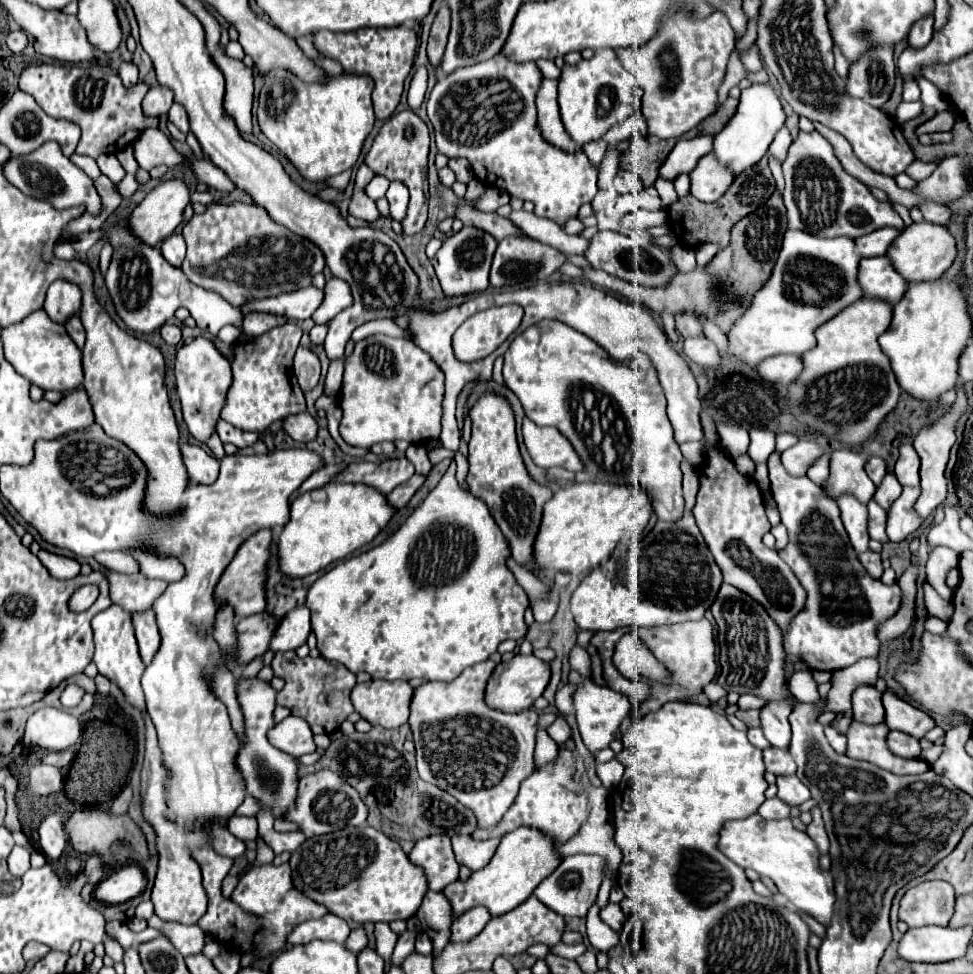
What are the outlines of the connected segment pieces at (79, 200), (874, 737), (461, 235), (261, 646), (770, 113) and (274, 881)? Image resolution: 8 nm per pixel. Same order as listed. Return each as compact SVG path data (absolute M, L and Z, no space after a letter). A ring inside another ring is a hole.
M53 142L43 144L41 148L37 148L37 152L31 152L25 156L11 156L3 164L3 172L5 172L5 178L27 196L51 202L59 210L83 204L89 214L99 214L101 202L91 178L81 168L77 168L67 156L63 156L61 148L57 148L57 144Z
M853 722L847 732L847 756L863 762L871 762L883 770L893 774L921 774L929 768L923 760L903 760L899 756L891 756L885 738L889 728L885 724L867 726L861 722Z
M463 226L459 232L447 238L433 258L433 268L437 272L443 292L447 296L459 296L459 294L487 290L489 288L489 268L491 268L495 248L497 248L497 240L485 234L485 230L479 230L473 226Z
M267 612L245 616L237 622L237 638L239 638L237 660L241 660L241 666L265 654L275 626L277 620L273 620L273 616L269 616Z
M769 82L767 84L751 84L749 88L745 88L741 92L739 106L737 106L733 118L729 120L729 124L715 136L713 152L735 174L741 174L747 166L757 164L765 156L769 144L773 142L775 134L781 130L783 122L785 122L785 112L779 102L779 96L775 94L775 88Z
M265 864L249 870L231 894L231 900L253 916L273 912L283 896L293 888L289 864Z

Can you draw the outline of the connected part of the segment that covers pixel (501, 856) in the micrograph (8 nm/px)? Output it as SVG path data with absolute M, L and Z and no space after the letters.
M517 828L503 836L495 856L483 870L473 872L467 882L457 880L455 884L449 884L443 894L451 900L455 918L475 906L485 906L493 916L499 916L525 902L559 862L561 854L557 852L557 844L549 844L549 840L545 840L537 828Z

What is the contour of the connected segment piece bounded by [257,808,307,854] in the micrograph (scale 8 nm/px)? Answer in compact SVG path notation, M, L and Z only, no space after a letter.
M263 808L257 814L257 820L259 820L259 836L271 846L271 850L275 854L291 852L293 848L299 848L307 840L303 834L281 834L281 832L277 832L273 828L273 816L267 808Z

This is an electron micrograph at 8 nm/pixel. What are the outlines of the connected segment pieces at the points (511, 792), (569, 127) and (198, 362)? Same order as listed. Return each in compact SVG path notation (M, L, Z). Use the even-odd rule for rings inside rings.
M485 660L481 664L467 668L453 682L427 682L415 688L413 702L411 702L411 716L409 716L413 742L417 750L417 770L421 780L439 786L441 790L457 798L461 804L471 808L479 820L479 828L495 826L503 818L503 814L509 810L509 806L517 796L519 784L535 770L533 748L535 748L535 734L537 734L537 712L525 710L519 714L509 714L487 706L485 686L495 666L497 666L495 662Z
M609 48L597 50L591 60L581 60L573 66L565 64L559 76L557 98L565 130L579 146L601 140L607 130L611 130L619 122L625 122L639 110L641 100L637 98L635 88L635 78L621 66L615 52Z
M197 336L191 344L183 344L177 350L175 376L177 376L177 394L181 400L187 428L195 440L207 442L215 434L215 426L217 426L221 408L225 406L229 384L233 380L231 362L215 348L215 344L209 338Z

